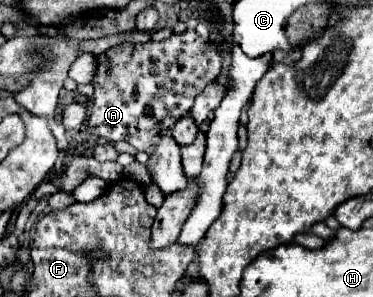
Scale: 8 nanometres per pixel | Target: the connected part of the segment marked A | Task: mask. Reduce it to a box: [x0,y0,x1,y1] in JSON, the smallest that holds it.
[88,30,222,150]

